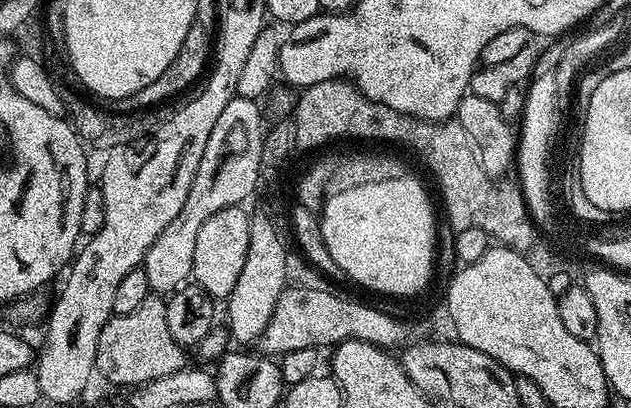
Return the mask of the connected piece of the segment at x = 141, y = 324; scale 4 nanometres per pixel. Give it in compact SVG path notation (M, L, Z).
M152 296L136 308L134 312L112 316L101 328L101 338L97 340L95 369L98 377L108 378L115 386L134 388L160 376L170 376L189 365L188 351L173 340L169 332L167 304L162 297Z

